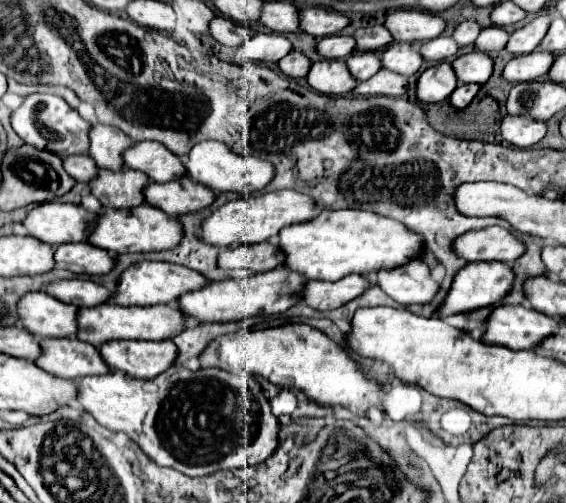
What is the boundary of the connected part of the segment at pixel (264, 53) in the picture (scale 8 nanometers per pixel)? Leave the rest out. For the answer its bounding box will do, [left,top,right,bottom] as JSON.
[236,33,292,63]

